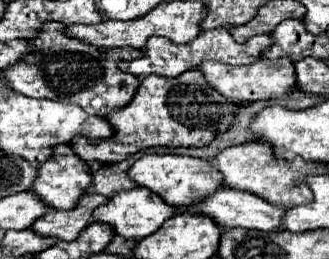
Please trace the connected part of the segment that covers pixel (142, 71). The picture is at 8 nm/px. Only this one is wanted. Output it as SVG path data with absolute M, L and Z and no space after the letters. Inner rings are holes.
M215 28L215 30L203 30L199 32L199 36L195 40L191 40L191 44L171 44L171 40L163 40L159 36L153 36L151 40L147 40L147 44L143 46L143 56L137 60L119 60L119 68L123 72L129 72L137 78L149 76L149 74L157 74L157 76L167 76L167 78L175 78L191 68L195 68L199 62L203 60L215 60L215 62L223 62L223 64L233 64L233 66L245 66L251 64L253 60L257 60L261 56L261 52L265 48L271 46L271 36L261 34L261 36L253 36L251 40L237 44L231 34L225 28Z

